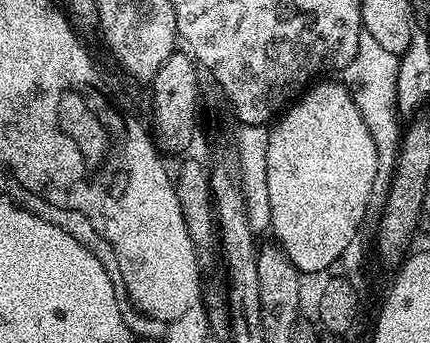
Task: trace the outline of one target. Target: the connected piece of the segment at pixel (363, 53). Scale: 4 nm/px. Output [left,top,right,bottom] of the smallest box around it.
[343,32,403,191]

